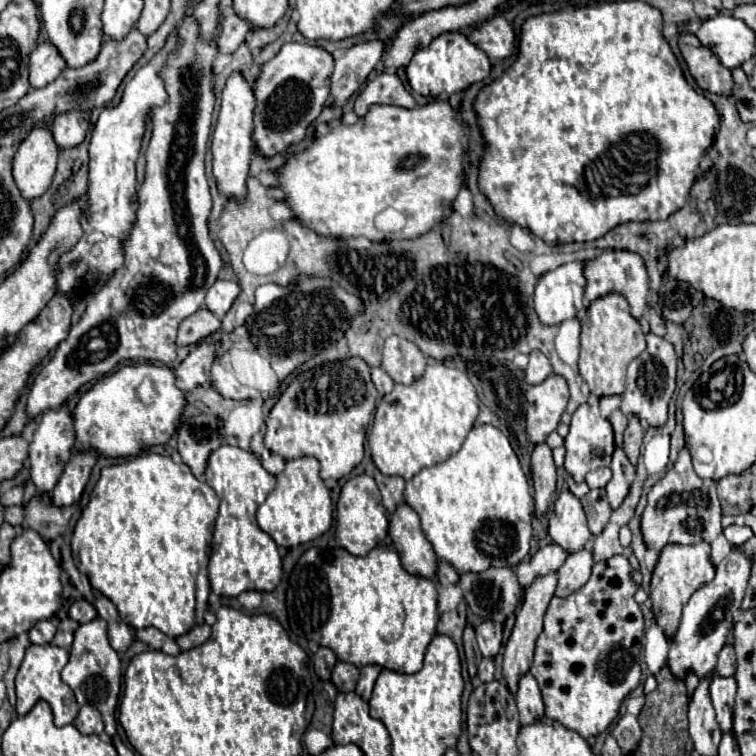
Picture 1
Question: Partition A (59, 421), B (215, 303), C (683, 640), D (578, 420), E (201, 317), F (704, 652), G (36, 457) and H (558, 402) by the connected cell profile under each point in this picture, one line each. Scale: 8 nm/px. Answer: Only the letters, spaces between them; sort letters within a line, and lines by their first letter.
A G
B
C F
D
E
H

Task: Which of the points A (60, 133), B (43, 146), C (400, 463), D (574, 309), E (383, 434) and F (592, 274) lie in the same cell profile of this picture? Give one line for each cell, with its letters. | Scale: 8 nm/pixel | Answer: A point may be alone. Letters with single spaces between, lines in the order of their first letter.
A
B
C E
D
F

